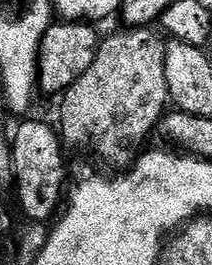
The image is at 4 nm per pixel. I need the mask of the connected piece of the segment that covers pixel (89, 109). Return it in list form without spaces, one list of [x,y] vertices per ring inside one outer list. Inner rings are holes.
[[[133,27],[100,40],[89,71],[60,100],[63,102],[59,105],[57,125],[68,146],[92,145],[97,156],[115,161],[160,128],[171,96],[169,83],[165,83],[167,47],[164,38],[155,31],[151,27]]]

